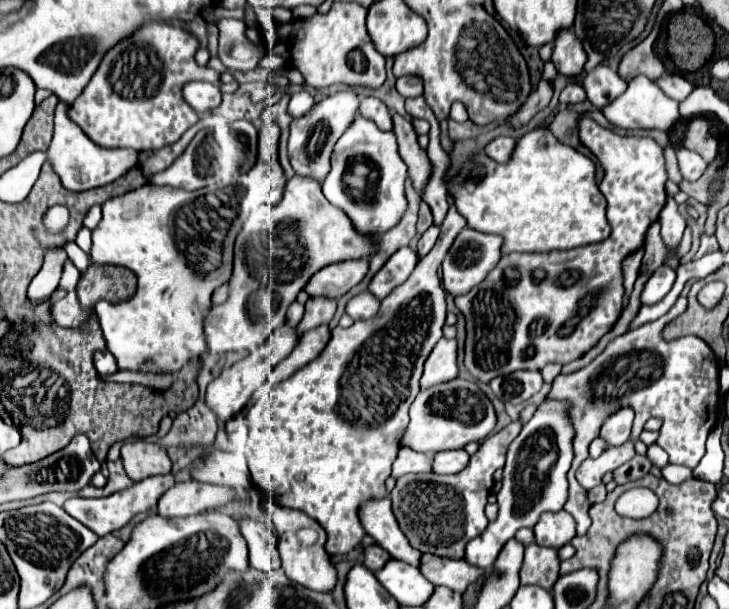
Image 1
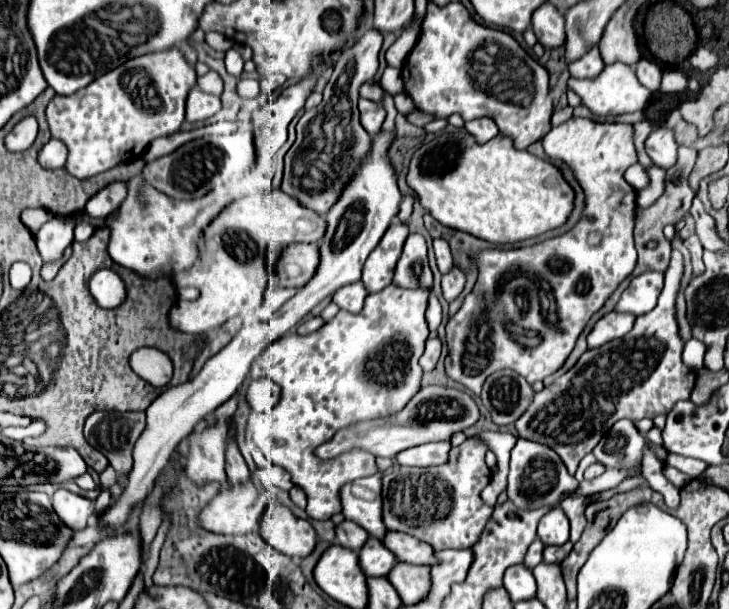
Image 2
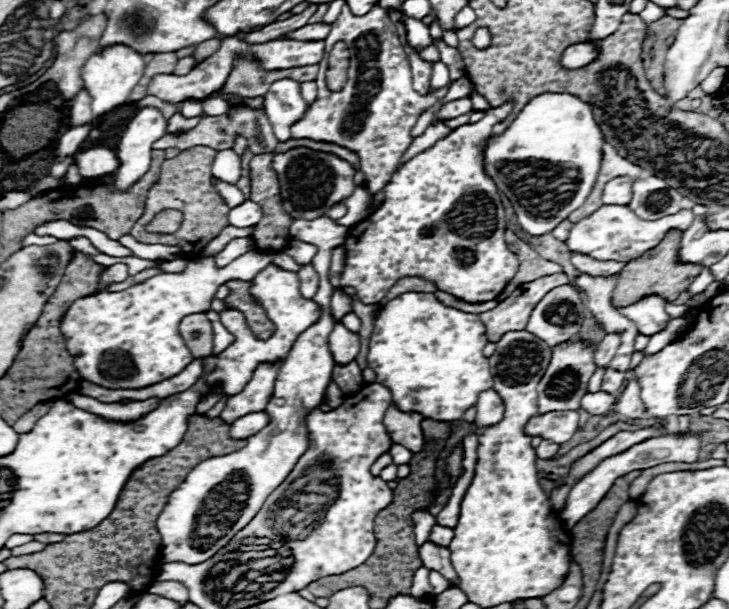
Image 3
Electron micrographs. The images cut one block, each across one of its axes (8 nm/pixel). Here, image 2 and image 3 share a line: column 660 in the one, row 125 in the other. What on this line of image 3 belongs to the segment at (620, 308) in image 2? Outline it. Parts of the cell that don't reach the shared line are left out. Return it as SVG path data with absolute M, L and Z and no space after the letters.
M276 80L266 94L266 114L278 140L290 138L290 126L302 118L306 102L300 96L300 84L296 80Z

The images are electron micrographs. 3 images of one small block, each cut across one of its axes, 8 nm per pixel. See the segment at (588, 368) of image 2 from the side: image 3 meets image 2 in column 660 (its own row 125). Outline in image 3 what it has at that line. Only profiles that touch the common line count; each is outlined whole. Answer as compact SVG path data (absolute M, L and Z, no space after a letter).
M374 4L374 8L364 16L354 16L350 8L342 8L338 20L332 24L330 34L324 40L326 54L340 40L346 42L350 52L346 86L336 94L326 88L324 78L328 70L328 58L322 58L322 62L318 62L318 78L314 80L318 98L306 106L302 120L292 126L292 136L334 142L354 150L360 156L364 170L364 186L370 194L374 194L390 180L398 160L408 150L412 142L410 130L414 128L418 116L428 106L444 98L450 84L430 90L428 94L418 94L412 88L410 64L402 50L396 26L380 4Z

